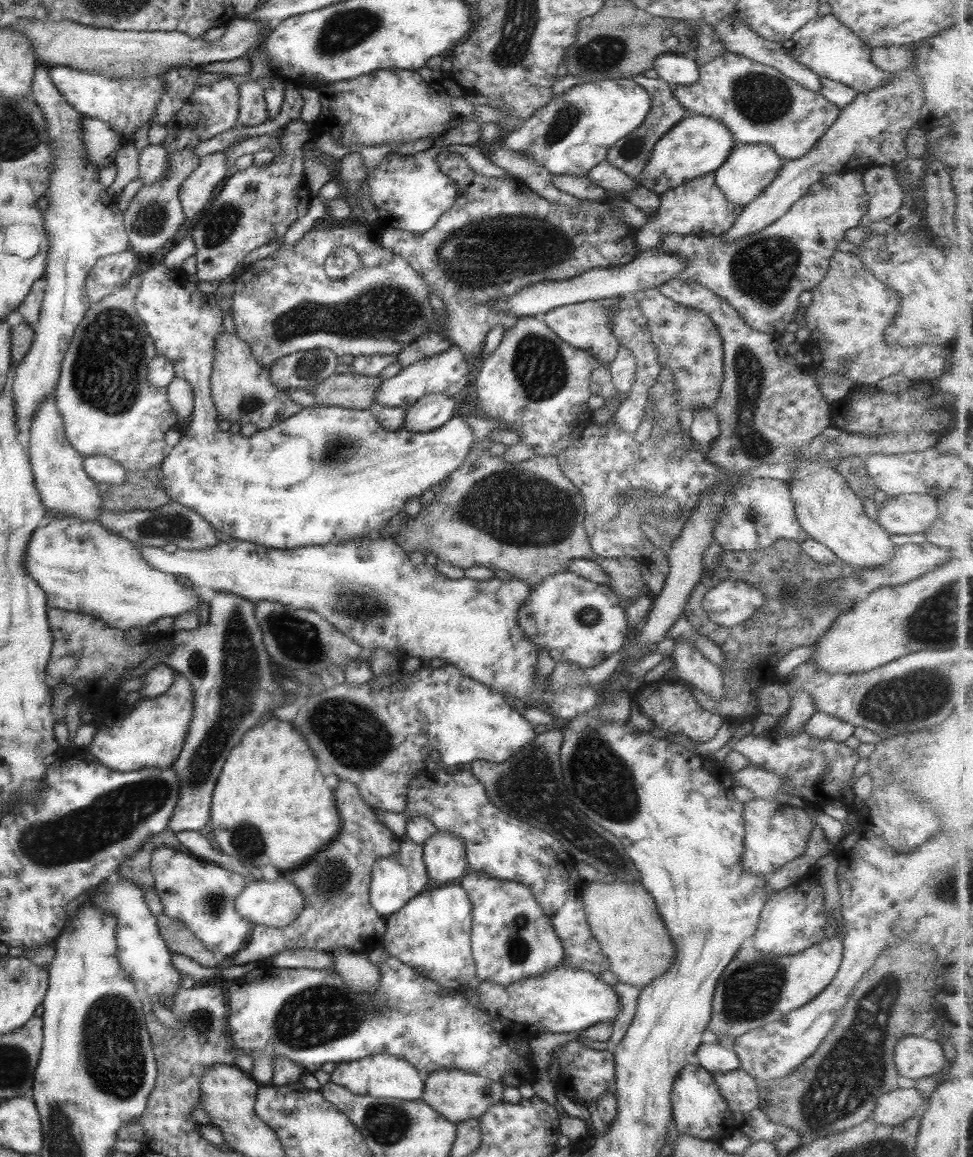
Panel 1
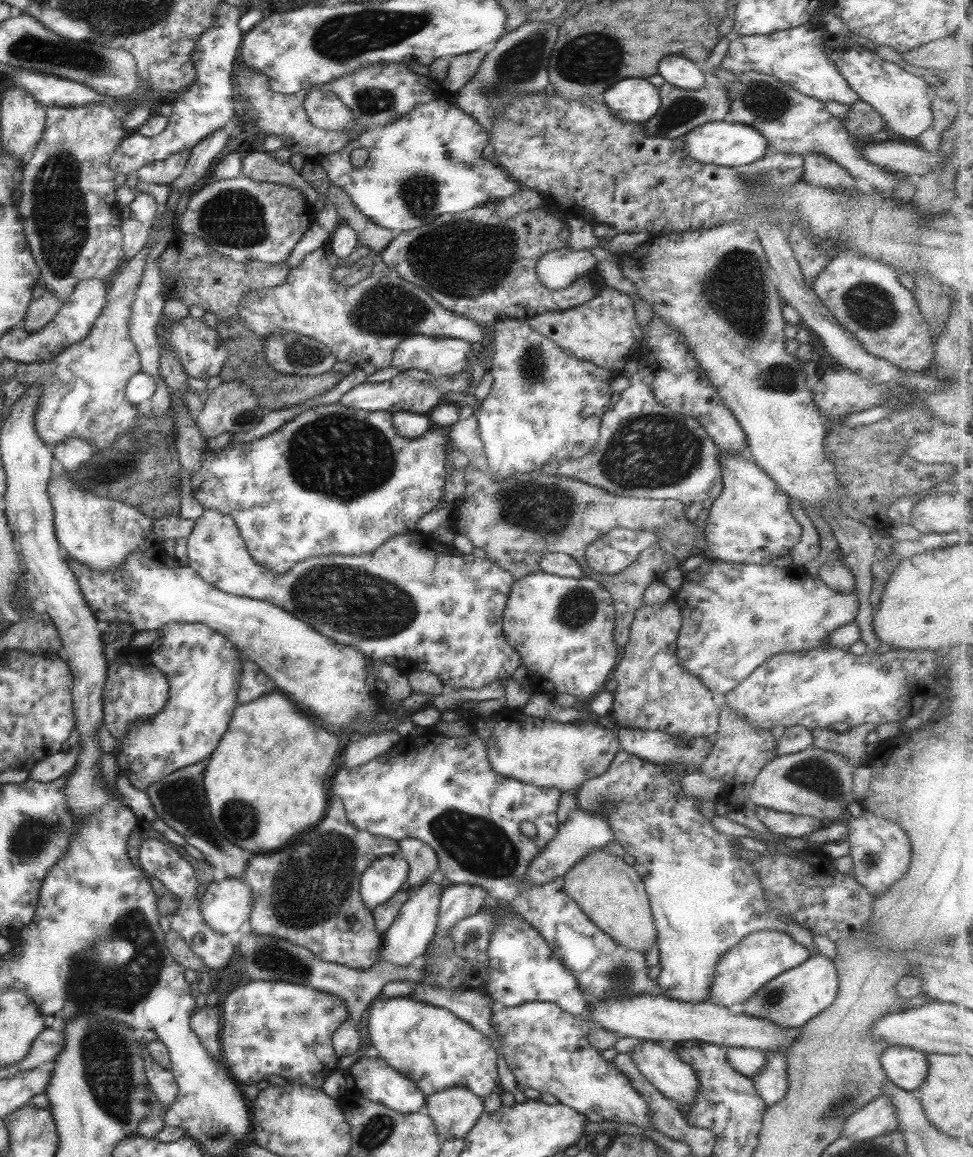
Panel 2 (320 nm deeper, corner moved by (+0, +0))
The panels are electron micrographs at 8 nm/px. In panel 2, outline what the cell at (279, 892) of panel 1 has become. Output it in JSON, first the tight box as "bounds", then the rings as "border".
{"bounds":[199,878,252,934],"border":[[[225,878],[207,885],[200,898],[199,914],[217,934],[237,932],[247,922],[252,898],[241,879]]]}

